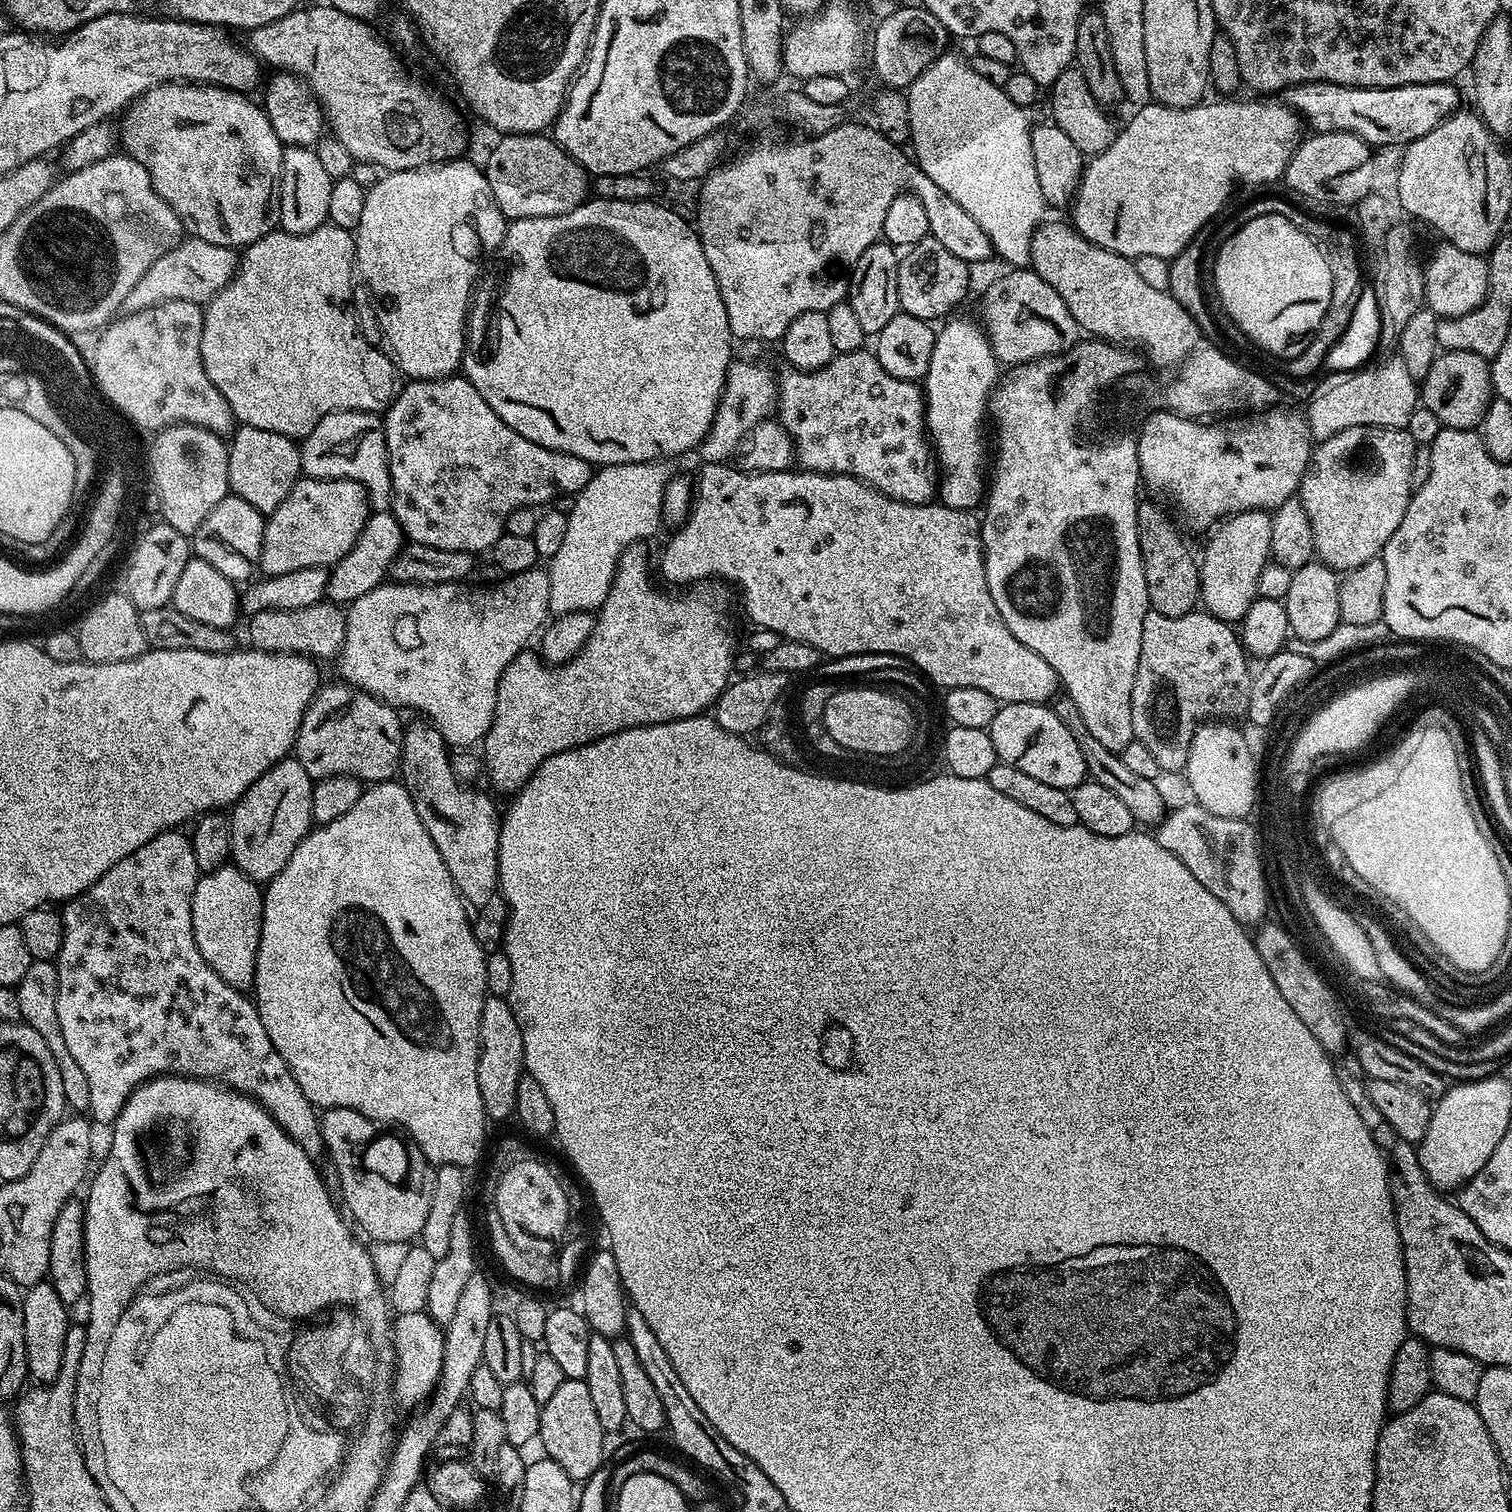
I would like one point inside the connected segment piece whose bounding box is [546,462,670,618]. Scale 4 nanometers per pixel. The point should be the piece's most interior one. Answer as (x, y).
(621, 505)

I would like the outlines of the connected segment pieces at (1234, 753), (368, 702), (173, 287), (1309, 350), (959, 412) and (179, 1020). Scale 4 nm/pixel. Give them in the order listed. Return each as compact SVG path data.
M1204 722L1199 725L1190 742L1190 754L1188 755L1188 767L1186 777L1192 787L1195 803L1200 804L1210 814L1218 814L1218 818L1234 818L1243 820L1253 815L1255 806L1255 794L1258 791L1258 775L1252 763L1256 760L1249 744L1249 737L1244 737L1232 722Z
M343 682L335 683L325 683L310 702L296 735L294 759L304 767L306 774L312 776L313 781L331 776L354 776L361 782L393 779L399 773L404 749L405 725L402 720L400 724L401 713L385 700L371 696L369 692L363 692L362 689L353 688Z
M197 236L181 239L179 244L166 250L166 254L162 254L162 258L158 258L154 266L142 274L142 278L138 278L134 290L126 294L123 311L141 312L167 300L206 306L231 282L239 264L240 256L235 248L214 246L214 242L202 242L202 238Z
M1304 212L1291 213L1290 219L1324 249L1330 266L1330 274L1332 275L1330 306L1326 310L1319 328L1316 329L1311 339L1307 341L1309 344L1288 364L1287 375L1289 377L1312 378L1317 375L1316 371L1321 371L1324 368L1326 354L1330 354L1334 342L1338 342L1338 338L1346 330L1346 326L1350 326L1350 317L1354 314L1354 302L1358 302L1362 287L1362 281L1360 281L1360 256L1356 253L1356 244L1352 241L1352 236L1346 229L1331 228L1326 221L1315 220L1314 217L1307 216Z
M951 320L937 331L930 370L922 381L924 423L938 465L939 503L972 510L986 496L983 424L1002 368L977 321L975 324L972 320Z
M173 830L150 838L150 842L146 842L146 846L138 846L138 850L134 850L134 854L130 854L126 858L122 858L122 862L110 866L110 870L106 870L106 874L102 874L102 878L98 878L98 882L94 882L94 886L90 886L85 892L78 894L63 905L62 950L54 961L58 970L58 1026L62 1026L62 1038L66 1038L66 1050L70 1050L70 1055L73 1056L74 1062L78 1062L79 1068L86 1074L88 1085L90 1085L90 1107L86 1110L87 1115L97 1125L111 1126L116 1123L125 1102L132 1097L133 1090L139 1088L147 1080L152 1080L155 1076L169 1074L191 1076L202 1080L211 1080L226 1088L233 1088L236 1092L243 1092L245 1096L251 1096L272 1115L274 1122L278 1122L278 1126L282 1126L282 1130L286 1130L286 1134L290 1134L290 1138L294 1138L294 1142L298 1142L298 1146L302 1146L302 1150L306 1150L306 1154L311 1160L319 1161L325 1155L325 1151L316 1105L308 1101L306 1094L302 1094L302 1086L298 1086L294 1074L290 1074L290 1066L286 1066L282 1054L278 1054L278 1050L274 1050L274 1046L270 1042L270 1034L266 1034L266 1026L262 1026L262 1018L258 1014L253 997L245 994L239 988L230 986L230 982L222 982L222 978L218 978L218 974L214 974L214 970L210 970L206 958L202 958L202 950L198 950L198 942L194 942L192 895L196 881L200 879L202 873L194 858L191 839L185 833L183 836L182 833L183 831Z

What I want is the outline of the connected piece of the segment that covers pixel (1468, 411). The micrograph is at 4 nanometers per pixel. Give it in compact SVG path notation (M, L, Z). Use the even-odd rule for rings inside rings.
M1470 350L1441 351L1433 360L1429 372L1418 388L1418 396L1430 411L1438 417L1441 425L1446 428L1479 429L1484 422L1488 407L1492 405L1492 370L1489 361L1478 354L1470 354Z

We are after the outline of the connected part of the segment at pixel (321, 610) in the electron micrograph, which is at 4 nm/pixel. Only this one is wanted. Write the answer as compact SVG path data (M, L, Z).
M321 602L314 606L302 606L302 610L274 610L267 608L253 612L248 619L248 641L251 647L263 652L293 652L317 662L339 657L340 647L346 638L345 609L339 604Z

